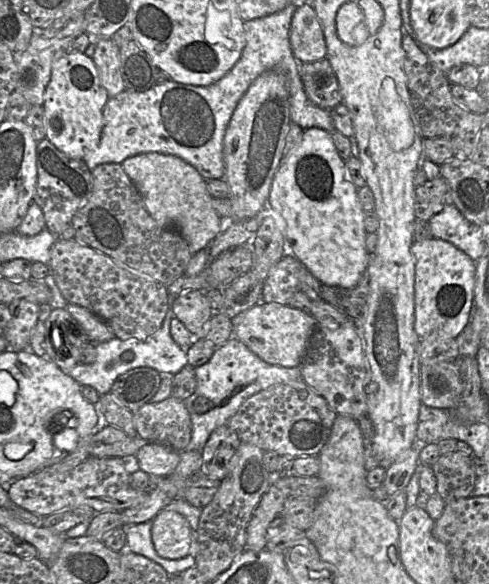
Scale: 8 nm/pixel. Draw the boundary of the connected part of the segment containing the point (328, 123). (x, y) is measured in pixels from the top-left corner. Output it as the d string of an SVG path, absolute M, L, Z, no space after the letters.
M301 78L297 86L289 86L289 103L291 121L302 129L318 127L328 132L335 131L330 109L313 104L307 97Z

